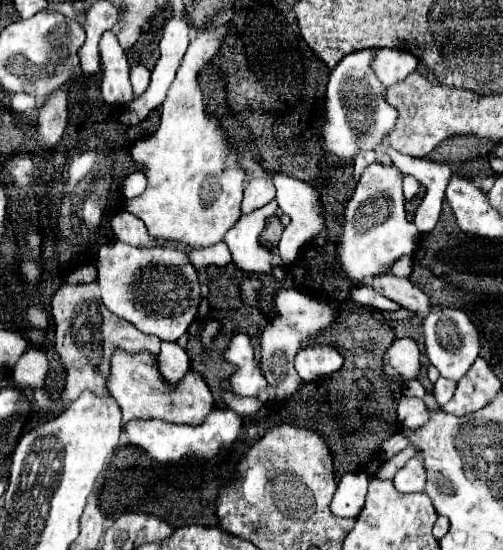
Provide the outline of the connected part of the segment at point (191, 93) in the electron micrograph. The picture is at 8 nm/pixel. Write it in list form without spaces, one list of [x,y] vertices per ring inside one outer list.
[[[222,25],[216,29],[202,31],[190,39],[190,47],[184,59],[180,61],[176,79],[172,81],[172,87],[168,89],[168,95],[160,107],[160,125],[154,137],[150,137],[148,141],[136,141],[130,151],[132,159],[138,165],[144,165],[142,173],[146,175],[148,185],[144,195],[126,201],[126,209],[138,215],[146,223],[150,235],[158,239],[174,239],[192,247],[208,247],[222,241],[224,233],[240,219],[240,199],[246,187],[246,171],[240,163],[240,155],[232,149],[230,137],[220,129],[218,119],[206,111],[202,87],[198,81],[200,71],[212,61],[212,57],[218,55],[228,33],[228,25]]]

